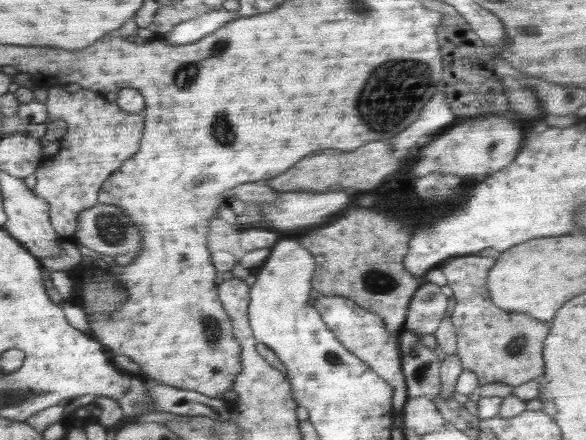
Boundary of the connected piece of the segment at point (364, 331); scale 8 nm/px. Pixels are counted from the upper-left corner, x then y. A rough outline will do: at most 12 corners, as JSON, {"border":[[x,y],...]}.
{"border":[[343,296],[313,305],[337,339],[393,387],[393,411],[409,398],[400,331]]}

